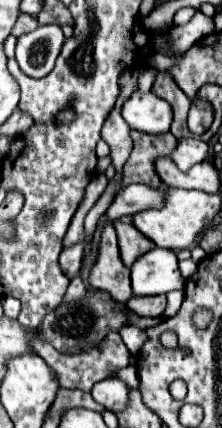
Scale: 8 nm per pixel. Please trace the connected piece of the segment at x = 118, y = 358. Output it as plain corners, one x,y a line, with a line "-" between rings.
110,332
110,334
100,342
100,346
96,346
96,348
88,350
88,352
82,352
82,356
62,356
62,354
56,352
50,344
44,344
42,340
36,340
36,338
32,340
32,346
34,346
36,354
38,354
40,358
44,358
46,364
56,372
56,378
58,378
58,382
60,382
62,388
80,388
80,390
84,390
84,392
90,392
96,382
108,378
112,370
128,366
128,364
130,364
130,358
132,358
132,354
128,352
128,348
126,348
126,344
122,342
120,334
116,334
116,332

